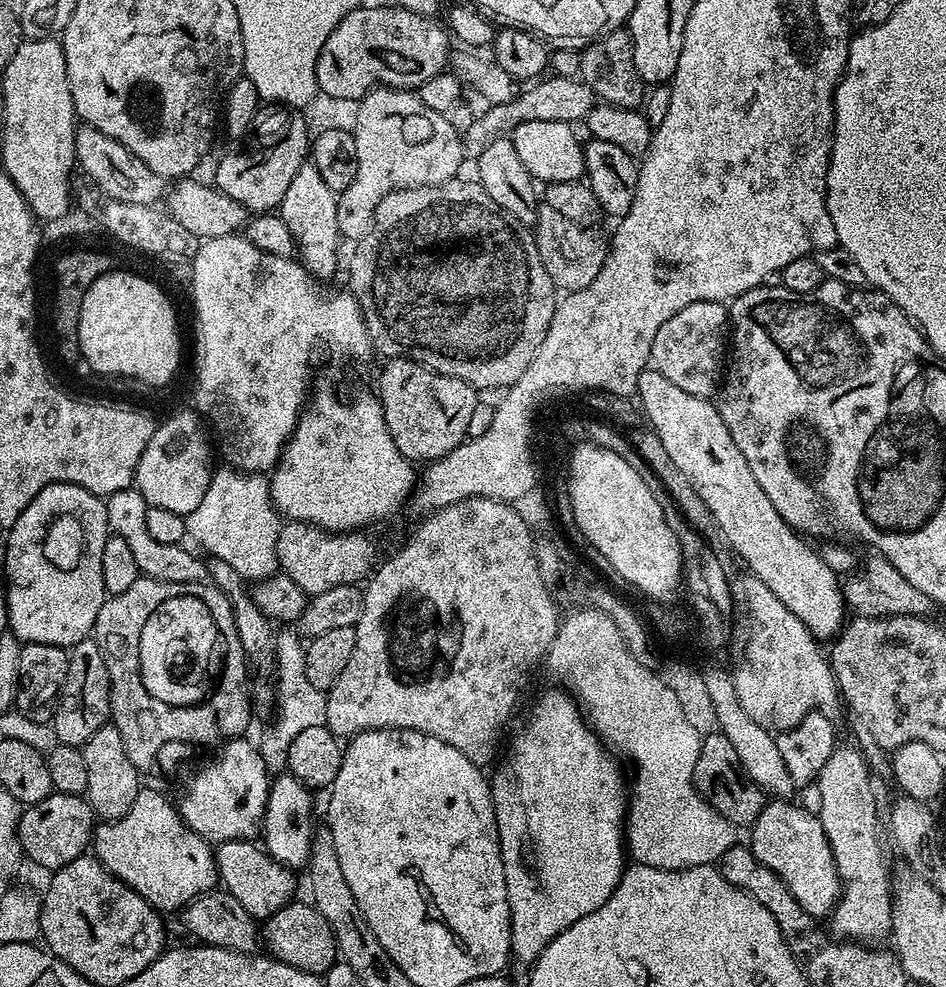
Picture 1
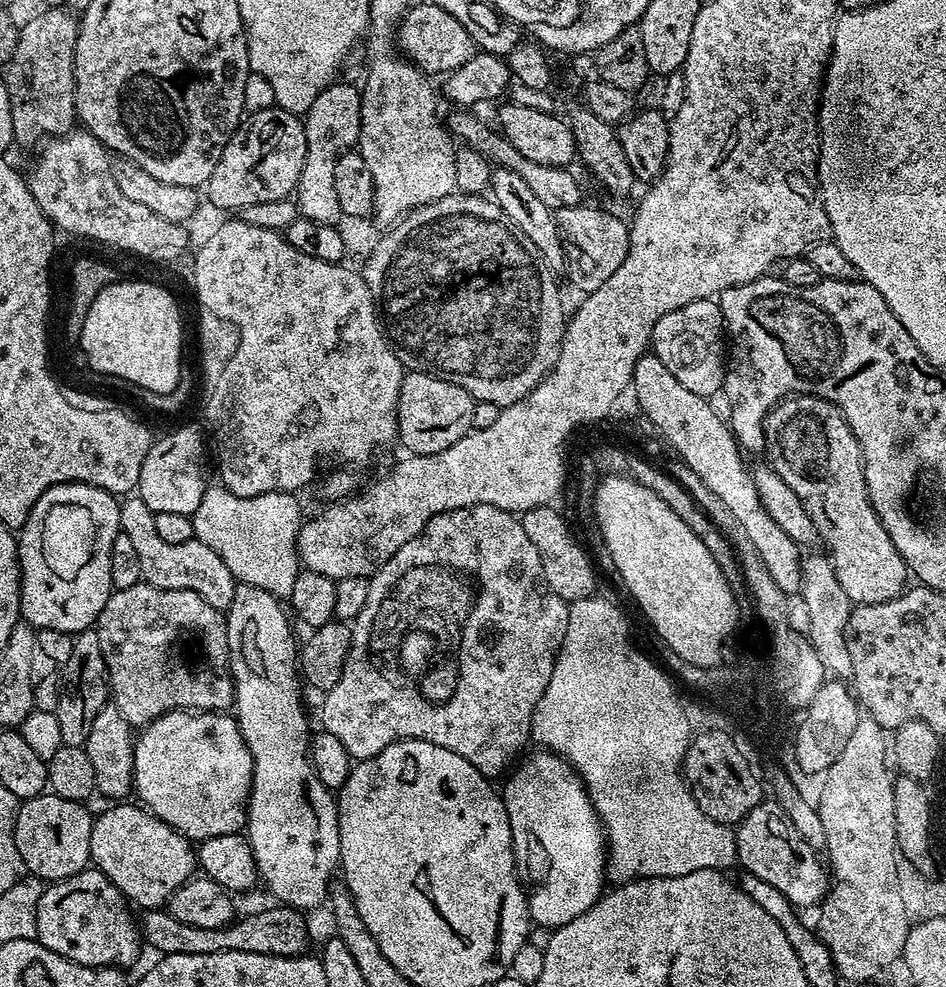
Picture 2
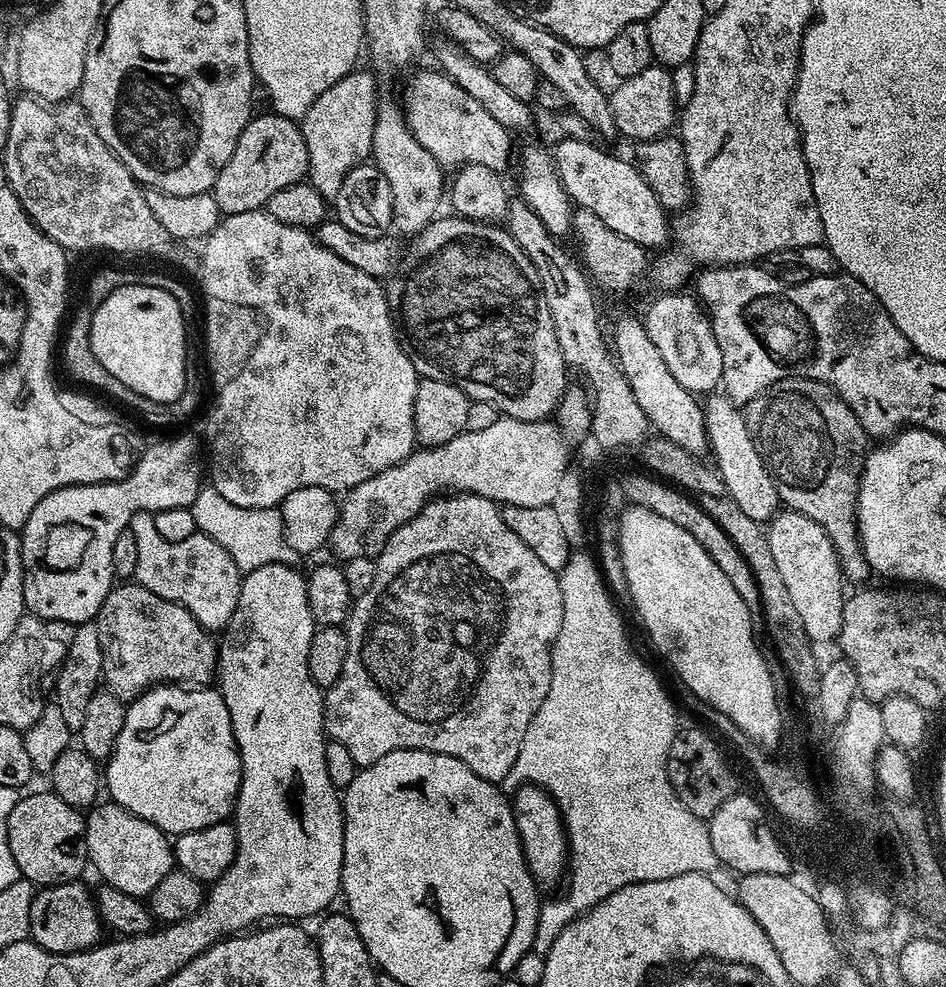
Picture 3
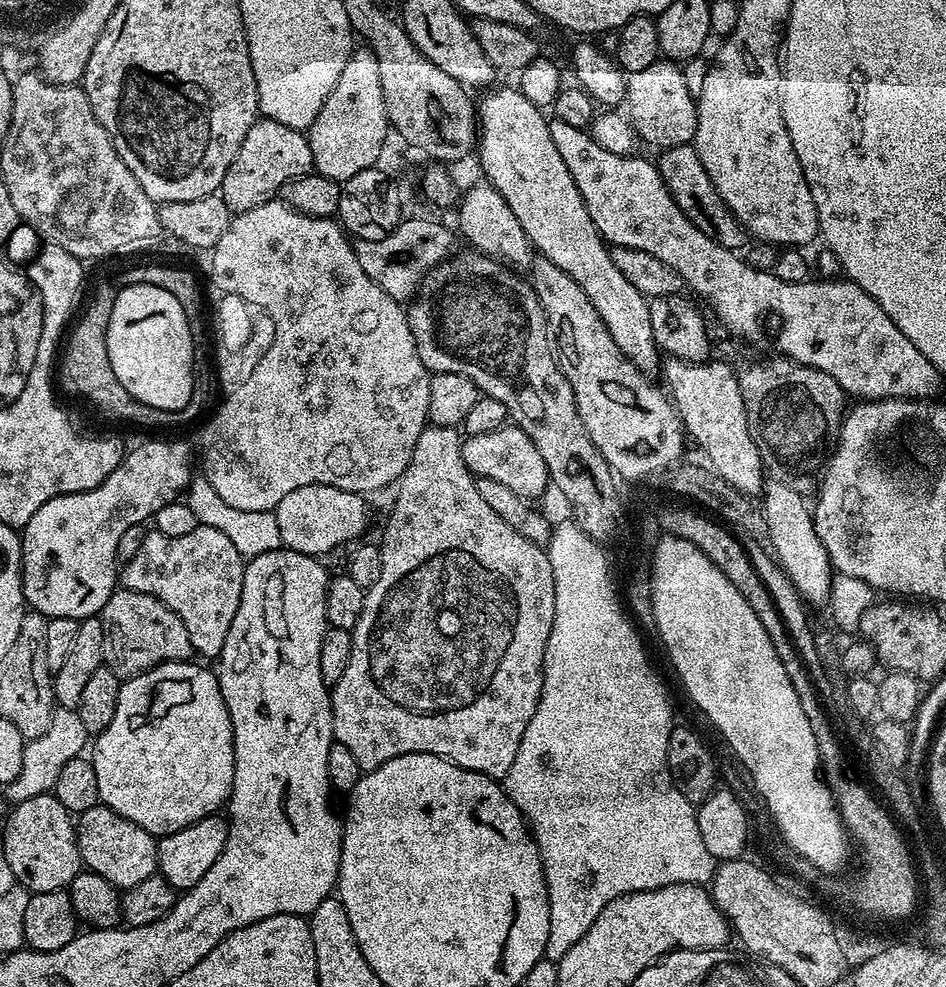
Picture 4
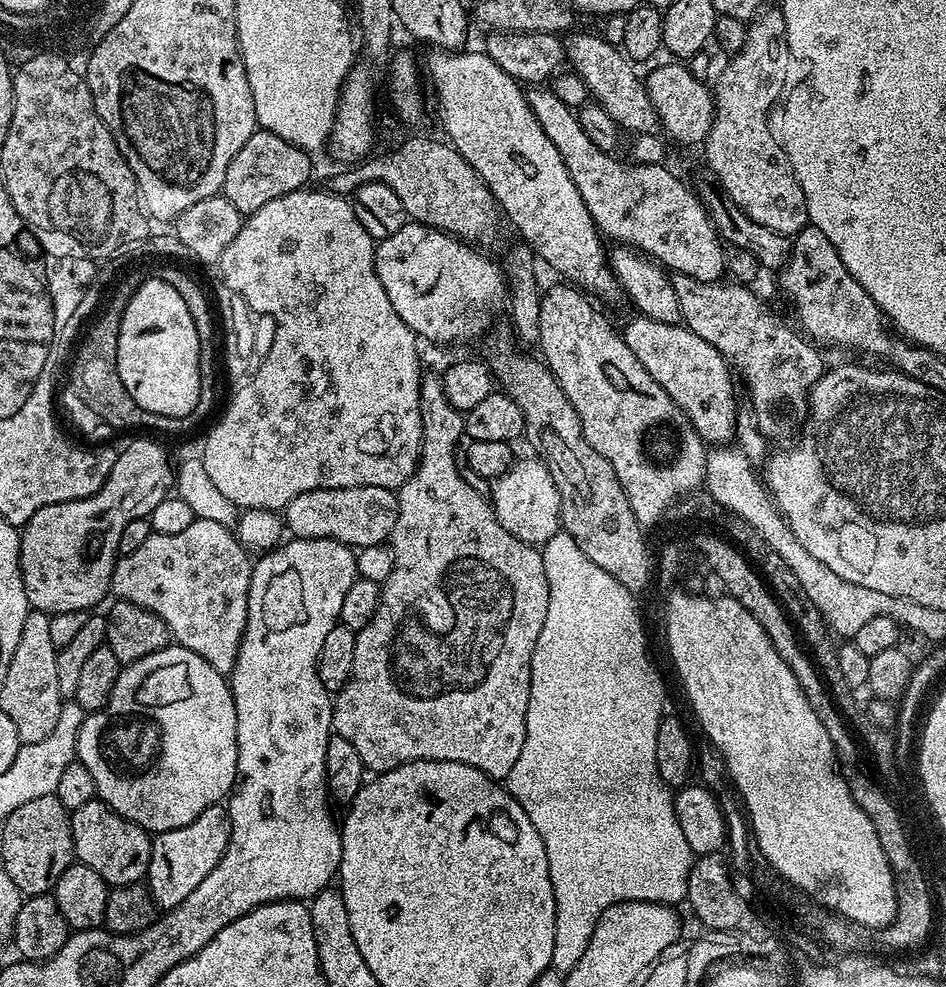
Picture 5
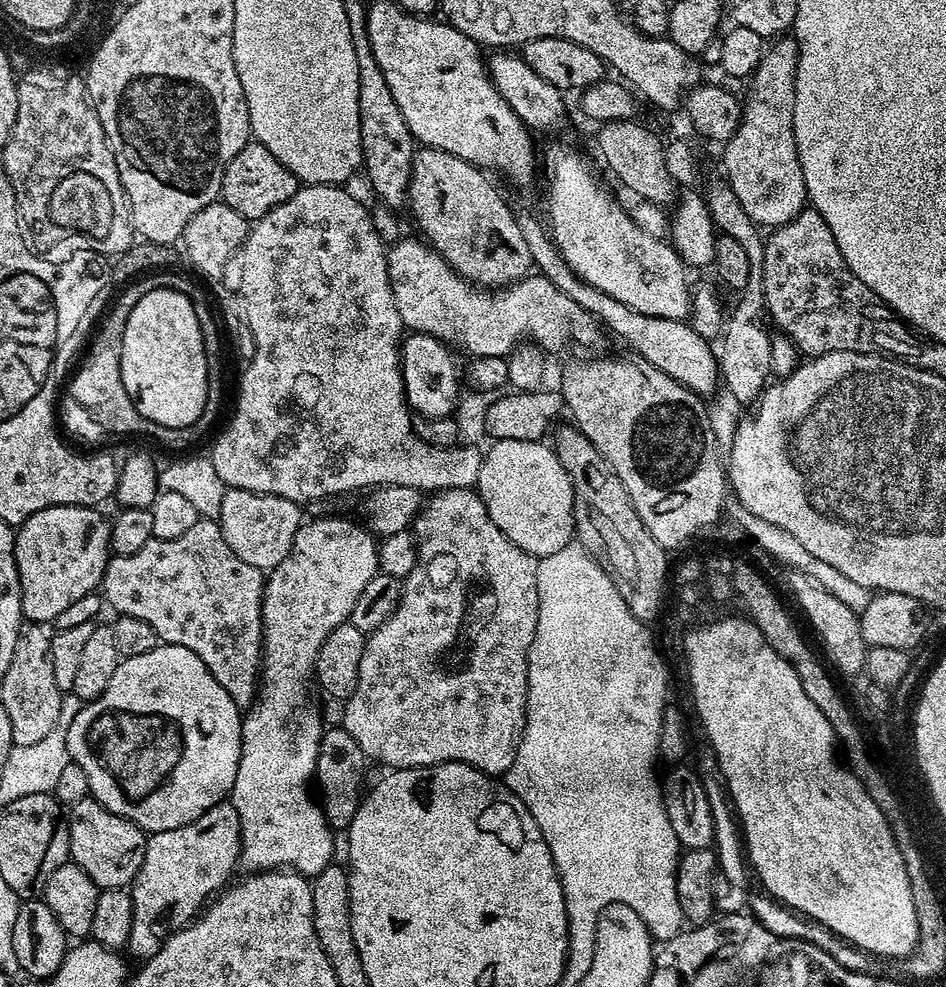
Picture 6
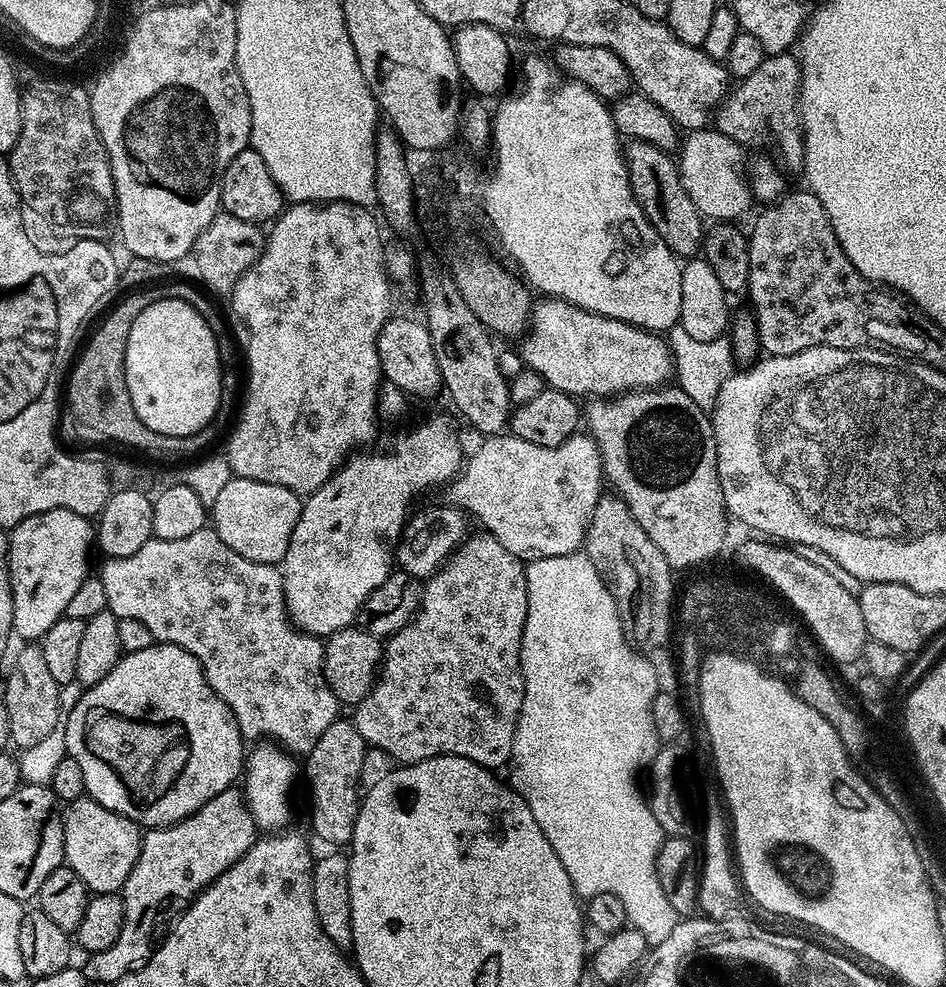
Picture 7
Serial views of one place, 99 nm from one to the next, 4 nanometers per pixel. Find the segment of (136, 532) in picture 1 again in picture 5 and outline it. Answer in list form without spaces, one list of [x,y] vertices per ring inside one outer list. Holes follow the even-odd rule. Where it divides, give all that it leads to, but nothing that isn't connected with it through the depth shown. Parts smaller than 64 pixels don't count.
[[[196,519],[179,534],[153,532],[146,542],[142,542],[142,546],[138,546],[138,550],[134,550],[134,554],[120,556],[112,571],[110,592],[116,600],[142,606],[162,618],[168,627],[169,637],[179,647],[206,658],[214,670],[228,674],[236,661],[246,628],[252,566],[248,549],[237,540],[235,531],[229,525]]]

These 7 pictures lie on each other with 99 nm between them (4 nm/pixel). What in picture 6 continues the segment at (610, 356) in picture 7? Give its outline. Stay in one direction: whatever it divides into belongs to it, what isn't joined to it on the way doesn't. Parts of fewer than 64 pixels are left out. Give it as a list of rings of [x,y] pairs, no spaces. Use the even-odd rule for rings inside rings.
[[[400,238],[387,249],[387,253],[394,306],[402,318],[405,329],[408,332],[421,332],[433,336],[453,349],[465,348],[470,354],[469,357],[507,357],[525,337],[545,353],[551,354],[562,351],[570,340],[580,344],[592,344],[599,340],[600,332],[602,333],[597,319],[582,306],[578,306],[573,298],[568,298],[558,290],[558,286],[554,286],[554,282],[550,282],[545,276],[529,274],[523,280],[517,280],[515,284],[492,291],[483,286],[473,286],[464,277],[459,276],[439,252],[423,239]]]

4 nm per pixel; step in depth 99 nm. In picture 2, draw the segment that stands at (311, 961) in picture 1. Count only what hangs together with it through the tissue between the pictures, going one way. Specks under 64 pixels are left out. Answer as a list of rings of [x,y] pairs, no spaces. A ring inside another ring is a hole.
[[[275,906],[264,908],[253,916],[241,915],[233,919],[232,923],[215,928],[202,930],[202,926],[186,926],[186,922],[178,922],[174,914],[164,908],[146,908],[139,913],[138,927],[145,945],[157,948],[157,953],[170,954],[214,954],[215,952],[229,952],[242,950],[243,952],[257,952],[271,956],[302,956],[309,951],[308,928],[304,925],[305,913],[299,908]]]

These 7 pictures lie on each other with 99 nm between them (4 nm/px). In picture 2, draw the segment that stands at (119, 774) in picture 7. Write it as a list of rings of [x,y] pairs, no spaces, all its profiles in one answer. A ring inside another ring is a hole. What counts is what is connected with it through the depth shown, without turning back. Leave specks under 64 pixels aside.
[[[223,711],[164,712],[141,727],[134,740],[135,799],[193,842],[245,831],[253,770],[235,715]]]

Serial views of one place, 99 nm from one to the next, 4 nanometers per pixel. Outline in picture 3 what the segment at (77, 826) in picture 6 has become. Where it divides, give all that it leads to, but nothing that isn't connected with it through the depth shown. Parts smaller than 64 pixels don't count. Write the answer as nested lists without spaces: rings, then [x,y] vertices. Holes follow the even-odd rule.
[[[100,802],[87,813],[84,841],[91,867],[96,867],[99,879],[131,896],[147,898],[154,886],[174,871],[173,841],[158,826],[117,804]]]

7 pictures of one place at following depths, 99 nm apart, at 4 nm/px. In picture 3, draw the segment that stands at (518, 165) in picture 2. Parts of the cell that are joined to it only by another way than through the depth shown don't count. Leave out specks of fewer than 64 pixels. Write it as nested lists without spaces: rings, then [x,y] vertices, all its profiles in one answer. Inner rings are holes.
[[[439,71],[420,72],[404,88],[404,100],[402,99],[404,110],[404,121],[410,126],[414,138],[434,154],[434,158],[439,162],[441,168],[445,170],[457,170],[466,164],[486,166],[489,170],[494,170],[501,174],[507,173],[508,159],[512,156],[512,140],[509,129],[502,126],[462,86],[458,86],[449,76],[441,74]]]

